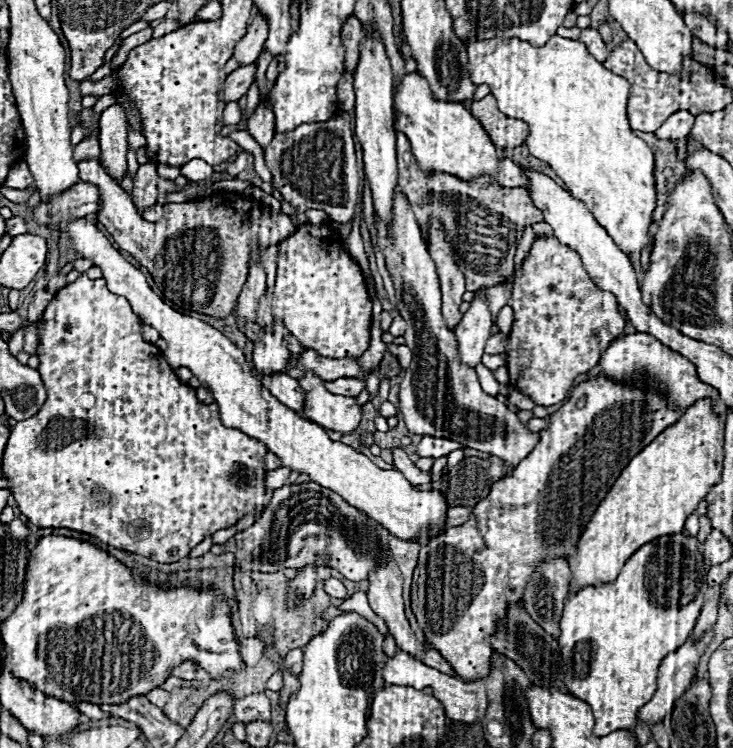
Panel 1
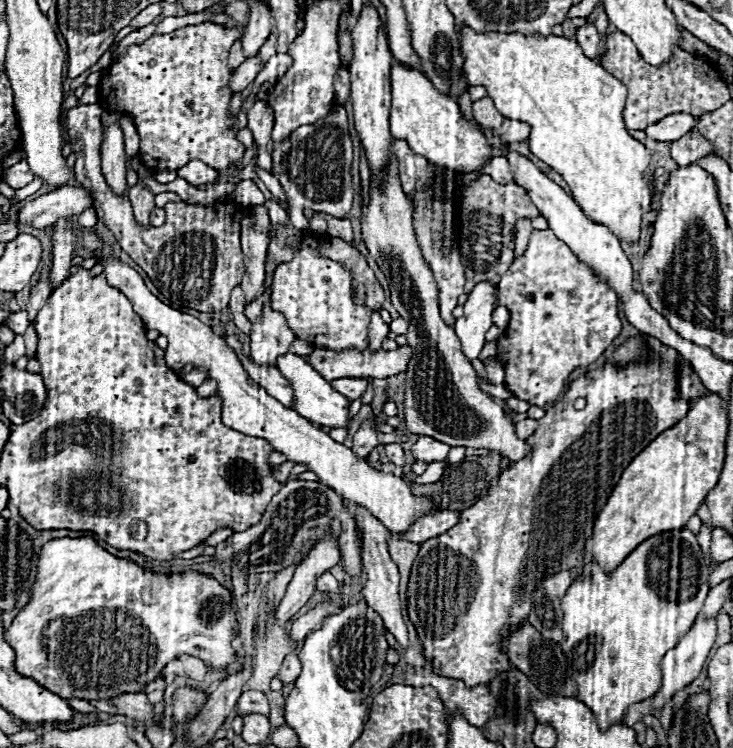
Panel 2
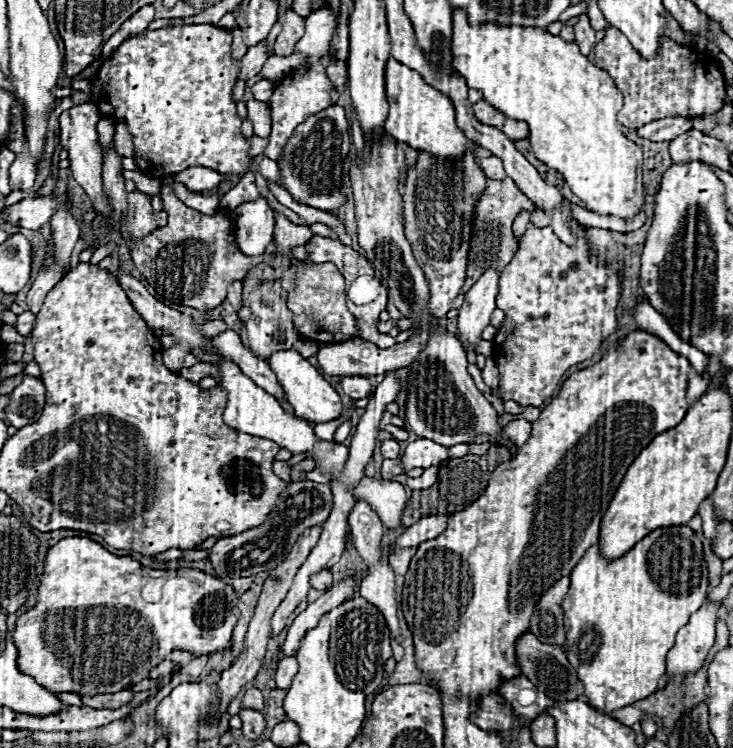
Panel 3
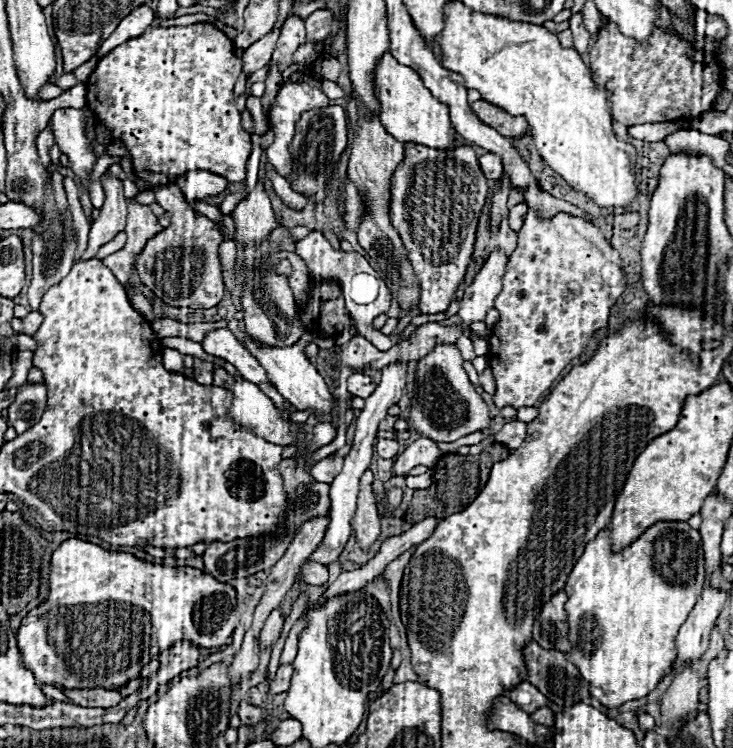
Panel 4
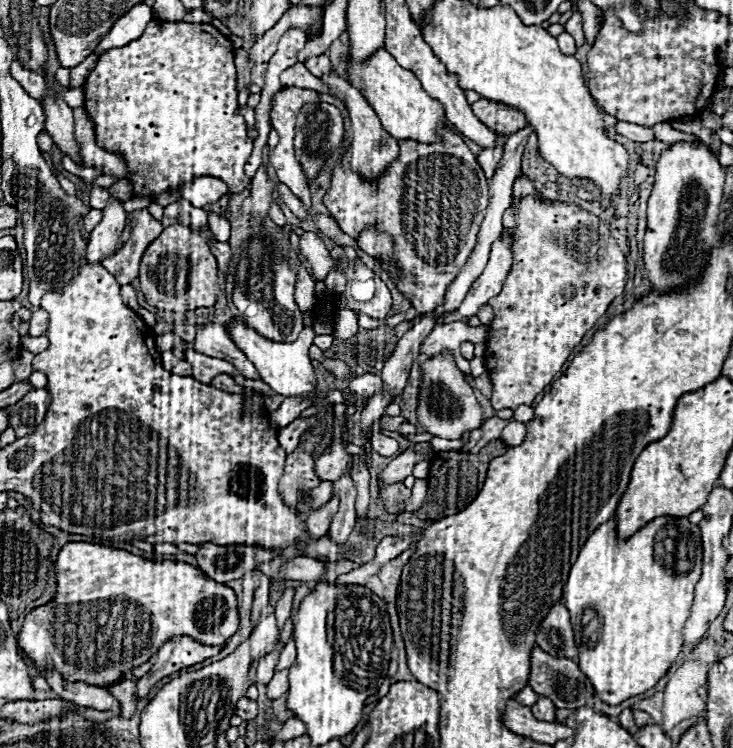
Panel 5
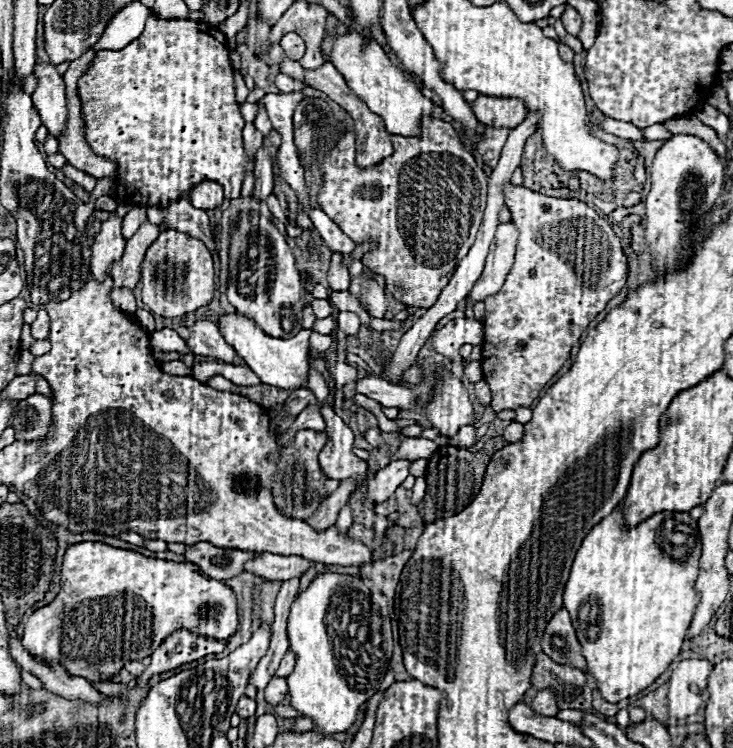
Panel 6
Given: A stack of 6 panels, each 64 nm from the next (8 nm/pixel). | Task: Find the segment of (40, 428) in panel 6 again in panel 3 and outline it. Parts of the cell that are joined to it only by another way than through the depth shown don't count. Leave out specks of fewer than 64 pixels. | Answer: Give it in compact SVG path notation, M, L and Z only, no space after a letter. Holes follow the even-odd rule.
M24 376L22 384L10 394L10 404L4 410L8 416L8 422L18 430L28 424L34 424L42 416L44 396L46 396L46 390L42 380Z

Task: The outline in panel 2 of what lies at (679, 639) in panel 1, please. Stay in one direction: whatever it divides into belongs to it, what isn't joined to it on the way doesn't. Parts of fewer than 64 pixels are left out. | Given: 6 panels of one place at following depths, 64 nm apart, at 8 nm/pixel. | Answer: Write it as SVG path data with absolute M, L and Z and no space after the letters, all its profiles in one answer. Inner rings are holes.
M680 528L644 540L610 574L590 562L574 578L562 598L564 640L560 648L572 664L580 700L592 708L602 730L622 722L630 704L658 692L660 662L702 610L710 590L708 574L710 568L696 536Z

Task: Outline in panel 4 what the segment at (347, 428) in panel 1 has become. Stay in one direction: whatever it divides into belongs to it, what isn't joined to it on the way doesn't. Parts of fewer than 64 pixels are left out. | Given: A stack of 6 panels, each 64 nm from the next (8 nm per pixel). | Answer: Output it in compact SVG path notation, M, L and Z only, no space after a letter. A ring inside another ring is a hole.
M304 330L302 332L302 338L296 342L296 344L292 344L292 346L282 346L282 348L278 348L278 346L274 346L274 348L270 348L270 346L264 346L264 344L260 344L260 342L256 342L254 338L246 338L244 340L244 346L246 346L246 350L260 362L260 366L266 370L266 376L268 376L268 380L270 380L270 384L292 404L292 406L296 406L298 410L312 410L312 412L332 412L332 408L336 406L336 398L328 392L328 388L326 388L326 384L324 384L324 378L316 372L316 368L310 364L310 360L306 358L306 354L304 354L304 348L312 342L316 338L316 334L314 332L310 332L310 330Z

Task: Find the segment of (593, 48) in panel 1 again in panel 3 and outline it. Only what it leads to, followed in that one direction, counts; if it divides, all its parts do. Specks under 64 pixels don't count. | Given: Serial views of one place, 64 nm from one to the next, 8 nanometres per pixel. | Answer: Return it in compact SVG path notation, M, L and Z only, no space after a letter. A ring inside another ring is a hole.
M580 14L580 16L578 16L578 22L574 24L574 34L576 34L574 42L578 44L580 52L582 52L584 56L588 56L588 54L592 52L594 44L596 44L596 32L590 28L586 14Z

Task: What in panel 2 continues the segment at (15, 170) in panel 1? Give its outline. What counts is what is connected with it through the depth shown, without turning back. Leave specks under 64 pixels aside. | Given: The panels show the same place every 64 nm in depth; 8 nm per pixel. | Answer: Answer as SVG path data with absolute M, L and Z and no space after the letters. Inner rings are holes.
M26 158L20 160L18 164L10 166L8 172L6 172L6 182L8 182L12 188L24 188L24 186L30 184L32 180L34 180L34 174L30 172Z

